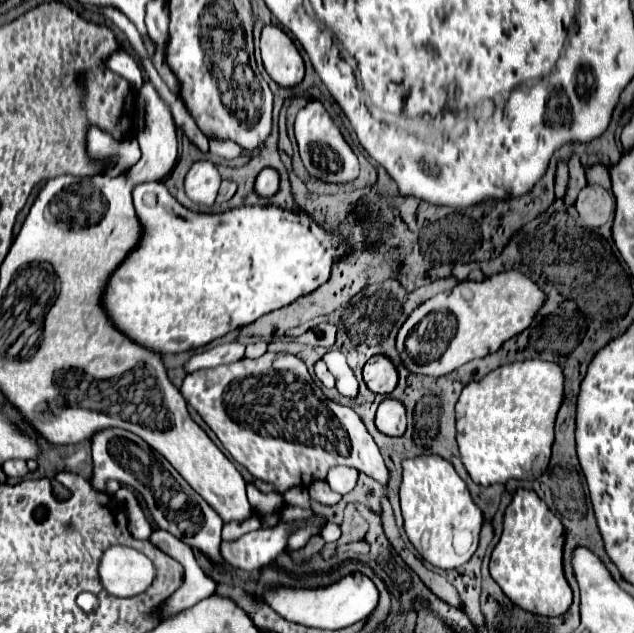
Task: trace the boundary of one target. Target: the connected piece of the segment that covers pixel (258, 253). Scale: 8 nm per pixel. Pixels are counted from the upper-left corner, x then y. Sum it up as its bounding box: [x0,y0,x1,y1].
[102,181,348,353]

